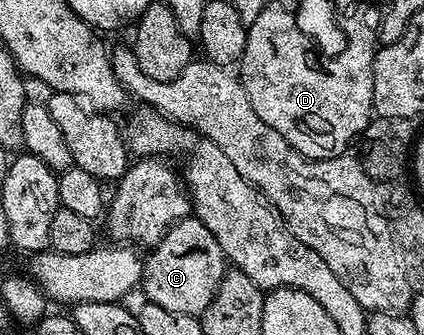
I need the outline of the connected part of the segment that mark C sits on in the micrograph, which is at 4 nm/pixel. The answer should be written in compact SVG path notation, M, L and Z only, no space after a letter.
M190 214L186 219L170 225L164 237L149 252L152 253L144 260L143 299L154 306L162 306L162 310L170 310L174 314L199 317L216 297L216 291L226 271L226 257L222 246L218 246L218 238L214 238L214 234L210 234L210 230L206 230L206 226L202 226L202 222Z

